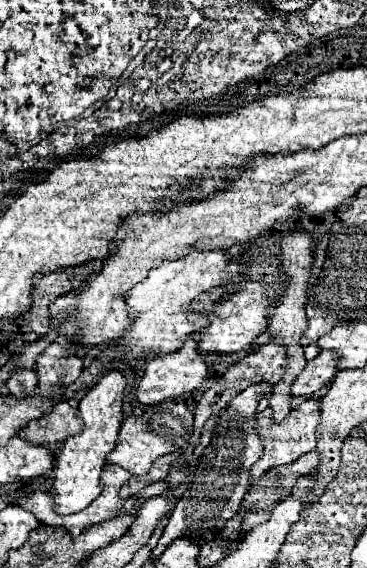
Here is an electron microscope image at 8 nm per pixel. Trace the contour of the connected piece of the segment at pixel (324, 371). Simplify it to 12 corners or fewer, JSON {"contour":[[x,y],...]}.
{"contour":[[321,350],[293,384],[293,396],[315,394],[337,366],[333,350]]}

